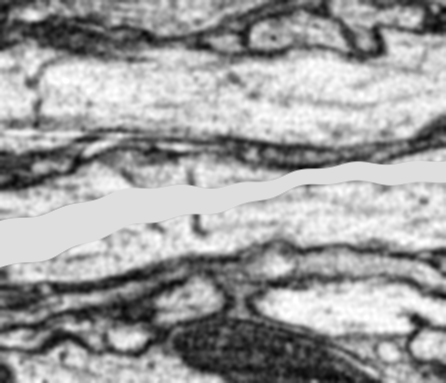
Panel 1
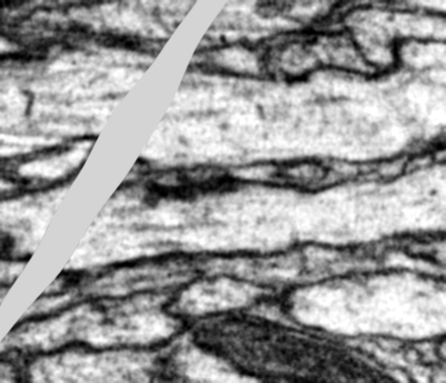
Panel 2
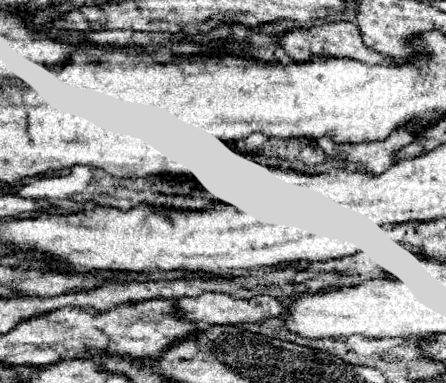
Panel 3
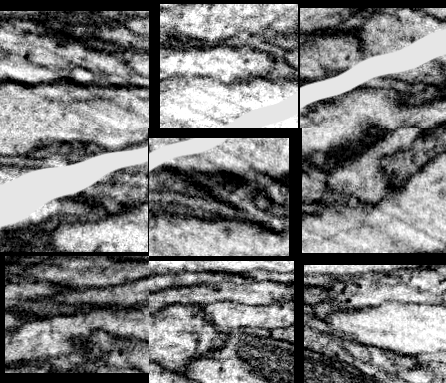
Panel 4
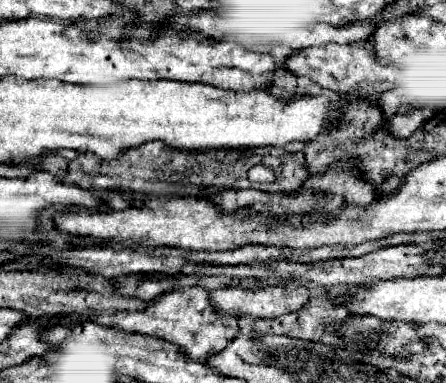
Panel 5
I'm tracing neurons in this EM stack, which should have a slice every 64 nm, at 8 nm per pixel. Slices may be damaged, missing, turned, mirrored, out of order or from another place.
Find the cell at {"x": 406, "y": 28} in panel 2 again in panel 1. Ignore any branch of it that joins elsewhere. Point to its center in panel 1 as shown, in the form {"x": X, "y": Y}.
{"x": 360, "y": 16}

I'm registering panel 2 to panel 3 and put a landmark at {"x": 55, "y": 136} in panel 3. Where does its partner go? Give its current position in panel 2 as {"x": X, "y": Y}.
{"x": 53, "y": 115}

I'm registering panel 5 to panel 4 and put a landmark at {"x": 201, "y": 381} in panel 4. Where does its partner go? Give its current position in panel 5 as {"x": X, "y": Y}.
{"x": 200, "y": 366}

